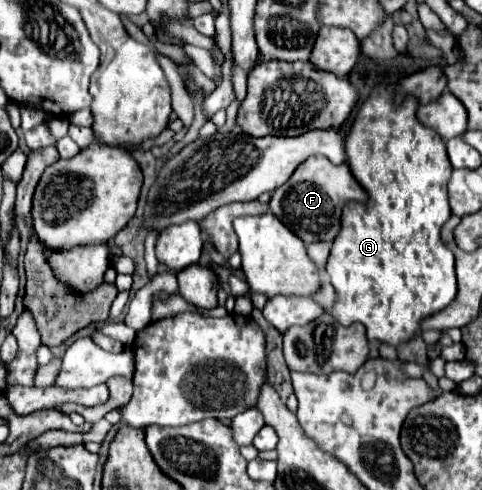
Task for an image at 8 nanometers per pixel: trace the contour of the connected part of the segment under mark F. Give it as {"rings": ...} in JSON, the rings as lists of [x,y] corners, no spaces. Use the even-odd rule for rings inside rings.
{"rings":[[[310,157],[292,173],[292,177],[272,193],[270,211],[304,243],[332,243],[340,231],[340,213],[346,201],[364,203],[368,193],[354,179],[348,163],[334,165],[326,157]]]}

